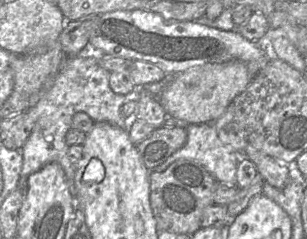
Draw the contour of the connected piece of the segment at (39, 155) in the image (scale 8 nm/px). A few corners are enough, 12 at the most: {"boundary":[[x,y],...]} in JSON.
{"boundary":[[87,47],[66,56],[35,106],[17,189],[58,163],[80,207],[66,134],[83,112],[125,129],[110,72]]}

